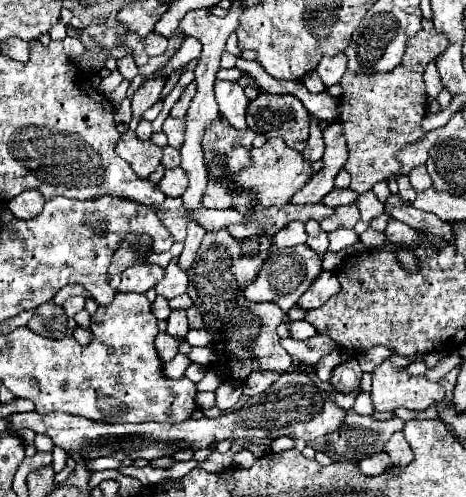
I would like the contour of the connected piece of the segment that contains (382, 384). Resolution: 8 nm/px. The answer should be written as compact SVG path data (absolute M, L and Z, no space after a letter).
M385 361L373 371L371 399L375 411L393 411L395 407L423 411L433 403L441 403L445 389L427 377L409 375L407 369Z

